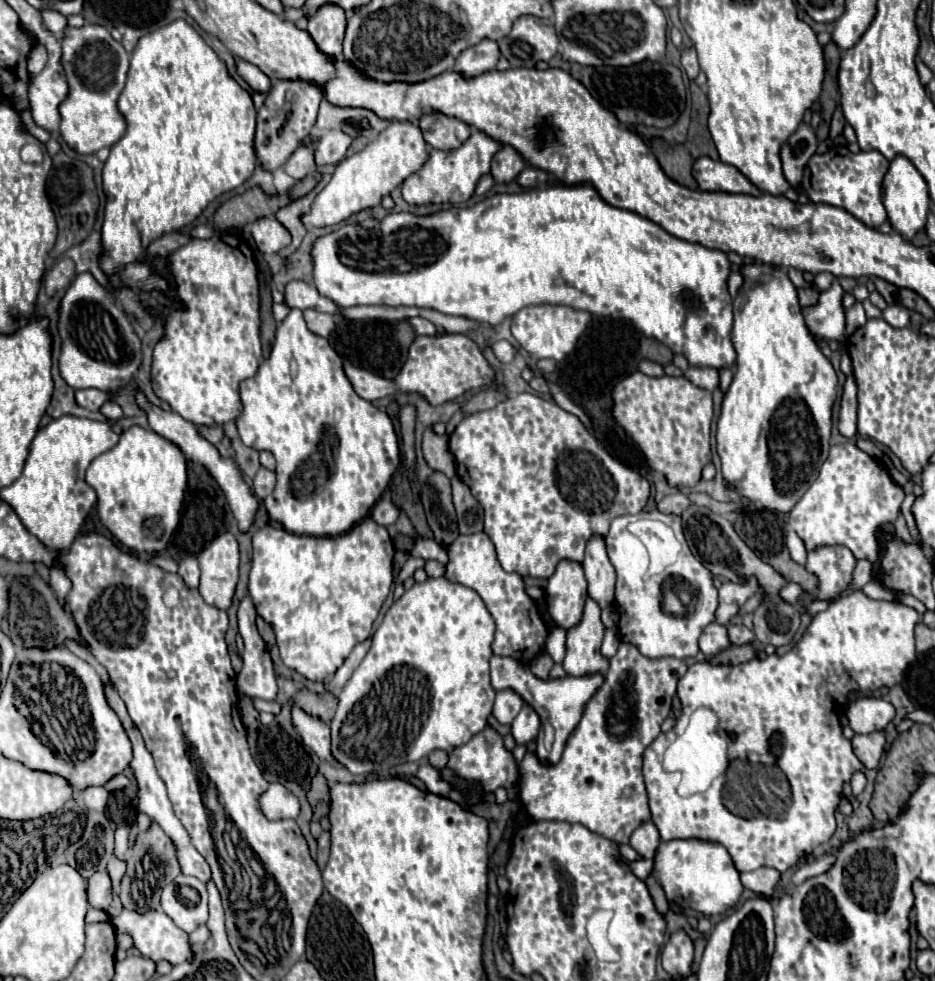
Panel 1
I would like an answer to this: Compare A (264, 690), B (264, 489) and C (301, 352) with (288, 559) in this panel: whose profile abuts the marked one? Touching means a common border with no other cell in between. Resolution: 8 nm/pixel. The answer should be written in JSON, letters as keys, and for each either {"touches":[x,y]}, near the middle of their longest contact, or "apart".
{"A":{"touches":[254,606]},"B":"apart","C":{"touches":[315,535]}}

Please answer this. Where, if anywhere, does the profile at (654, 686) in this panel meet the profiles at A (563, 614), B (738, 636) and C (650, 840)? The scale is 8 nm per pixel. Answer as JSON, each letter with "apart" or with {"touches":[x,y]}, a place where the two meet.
{"A":"apart","B":"apart","C":{"touches":[637,827]}}

